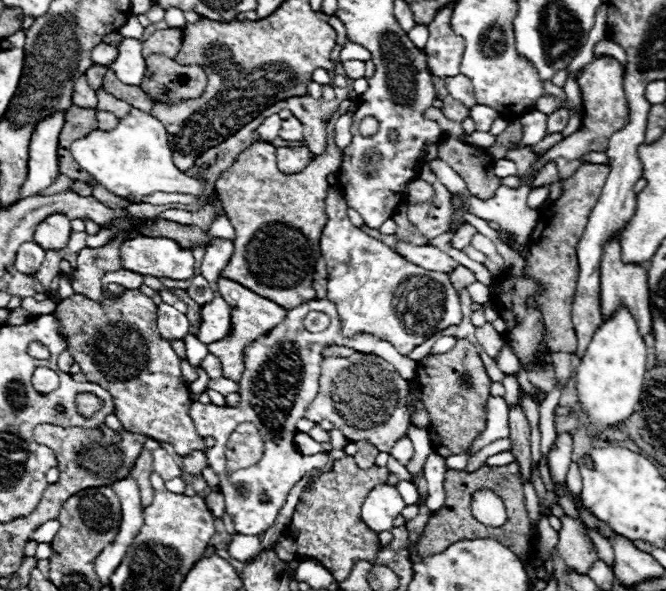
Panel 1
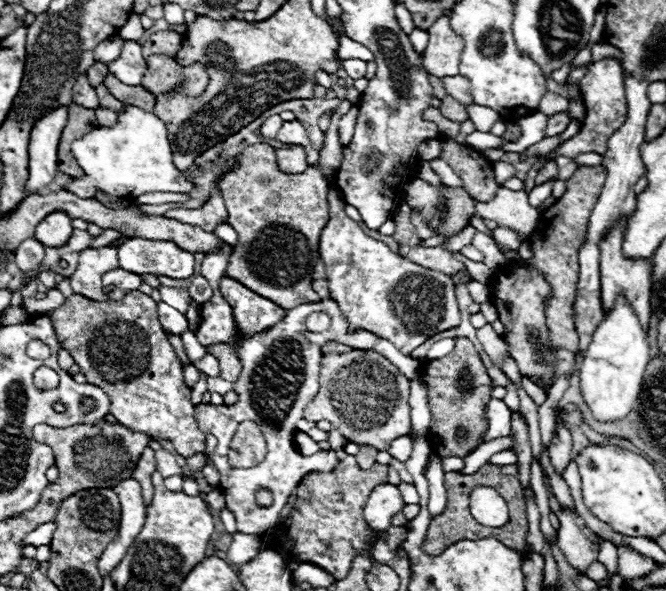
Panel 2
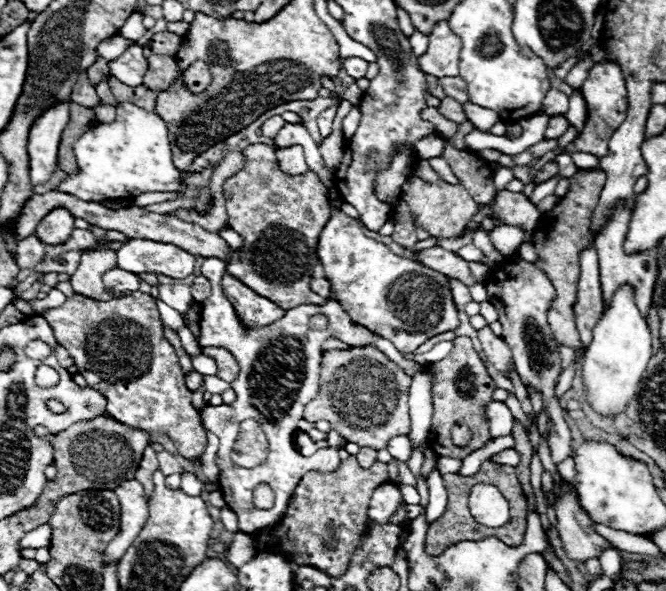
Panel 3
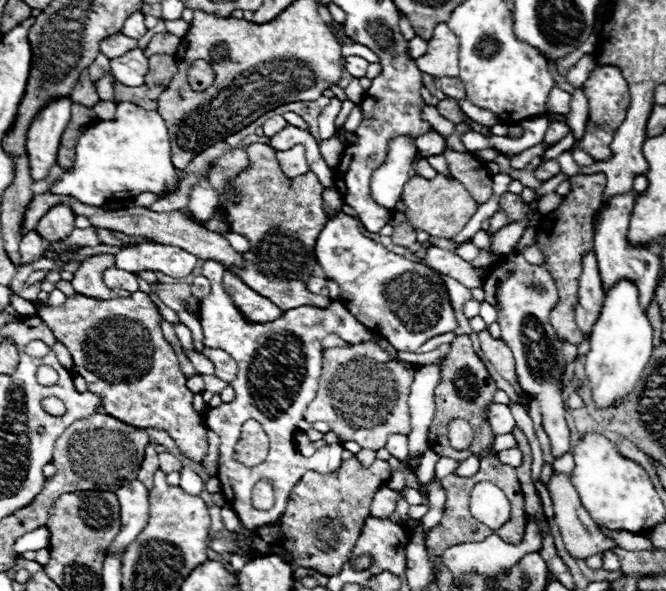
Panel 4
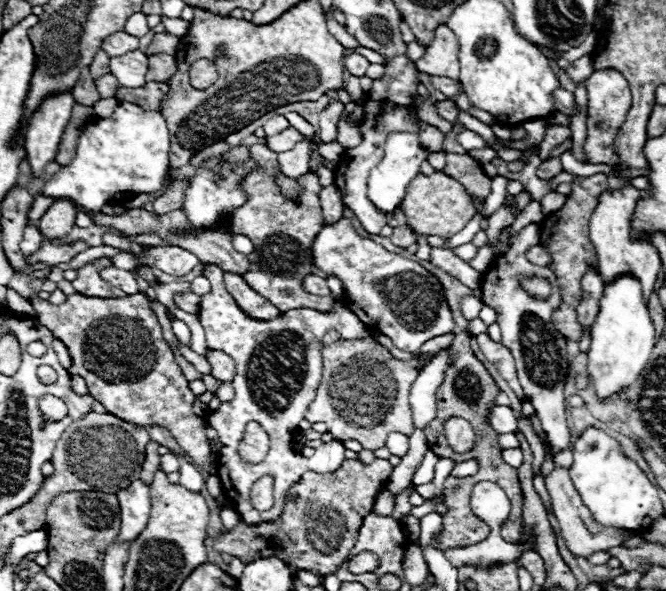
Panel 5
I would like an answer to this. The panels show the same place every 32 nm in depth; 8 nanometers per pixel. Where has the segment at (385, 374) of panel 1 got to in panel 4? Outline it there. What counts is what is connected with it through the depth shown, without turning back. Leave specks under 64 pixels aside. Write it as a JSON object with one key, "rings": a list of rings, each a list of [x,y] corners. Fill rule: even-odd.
{"rings":[[[376,342],[362,344],[344,344],[326,348],[322,362],[322,378],[320,388],[314,402],[306,408],[304,418],[308,422],[326,422],[330,430],[340,440],[354,440],[362,448],[380,450],[386,446],[390,434],[410,434],[410,408],[408,408],[408,392],[414,382],[414,370],[404,366],[398,360],[392,360],[386,350],[382,350]],[[346,366],[380,366],[380,368],[346,368]]]}

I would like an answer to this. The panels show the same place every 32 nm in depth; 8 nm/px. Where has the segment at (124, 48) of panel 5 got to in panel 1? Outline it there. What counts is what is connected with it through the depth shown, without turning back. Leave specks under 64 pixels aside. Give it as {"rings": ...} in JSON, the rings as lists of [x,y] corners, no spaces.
{"rings":[[[104,42],[98,44],[98,48],[92,50],[92,62],[94,62],[94,64],[108,66],[110,62],[116,60],[116,56],[118,56],[118,46],[120,46],[120,44],[114,44],[114,46],[104,44]]]}

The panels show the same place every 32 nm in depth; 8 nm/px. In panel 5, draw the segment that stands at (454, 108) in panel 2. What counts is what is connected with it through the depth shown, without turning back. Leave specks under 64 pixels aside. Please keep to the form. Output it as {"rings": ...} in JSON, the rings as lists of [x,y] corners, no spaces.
{"rings":[[[444,100],[444,102],[436,102],[436,112],[438,116],[442,116],[448,122],[456,122],[456,104],[452,100]]]}

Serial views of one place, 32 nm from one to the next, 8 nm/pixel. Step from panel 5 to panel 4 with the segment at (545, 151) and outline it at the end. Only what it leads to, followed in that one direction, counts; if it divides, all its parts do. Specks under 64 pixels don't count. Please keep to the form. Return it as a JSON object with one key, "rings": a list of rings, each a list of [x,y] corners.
{"rings":[[[550,122],[548,130],[546,130],[546,140],[544,140],[544,144],[546,144],[546,146],[554,146],[554,144],[558,144],[568,132],[570,132],[570,128],[568,128],[564,122]]]}

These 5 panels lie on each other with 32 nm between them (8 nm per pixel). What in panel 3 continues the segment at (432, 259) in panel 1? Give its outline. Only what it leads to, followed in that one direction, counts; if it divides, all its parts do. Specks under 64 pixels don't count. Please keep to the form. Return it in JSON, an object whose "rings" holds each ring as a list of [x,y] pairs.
{"rings":[[[432,246],[432,248],[420,250],[420,252],[412,252],[412,256],[414,256],[420,264],[424,264],[424,266],[436,270],[436,272],[442,272],[442,274],[446,274],[448,278],[466,280],[464,284],[466,284],[468,288],[474,286],[474,284],[478,284],[478,280],[474,280],[472,274],[470,274],[468,262],[464,262],[460,256],[456,256],[454,252],[448,252],[448,250],[440,248],[440,246]]]}

